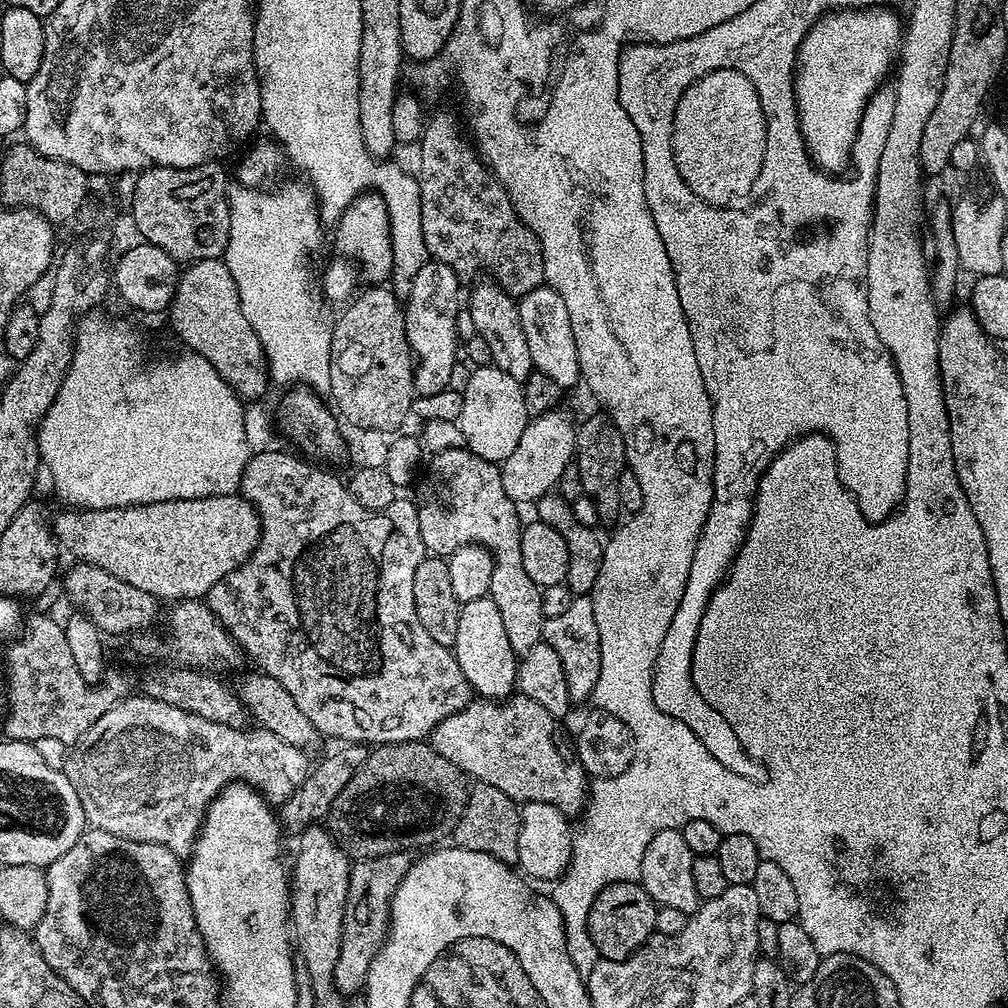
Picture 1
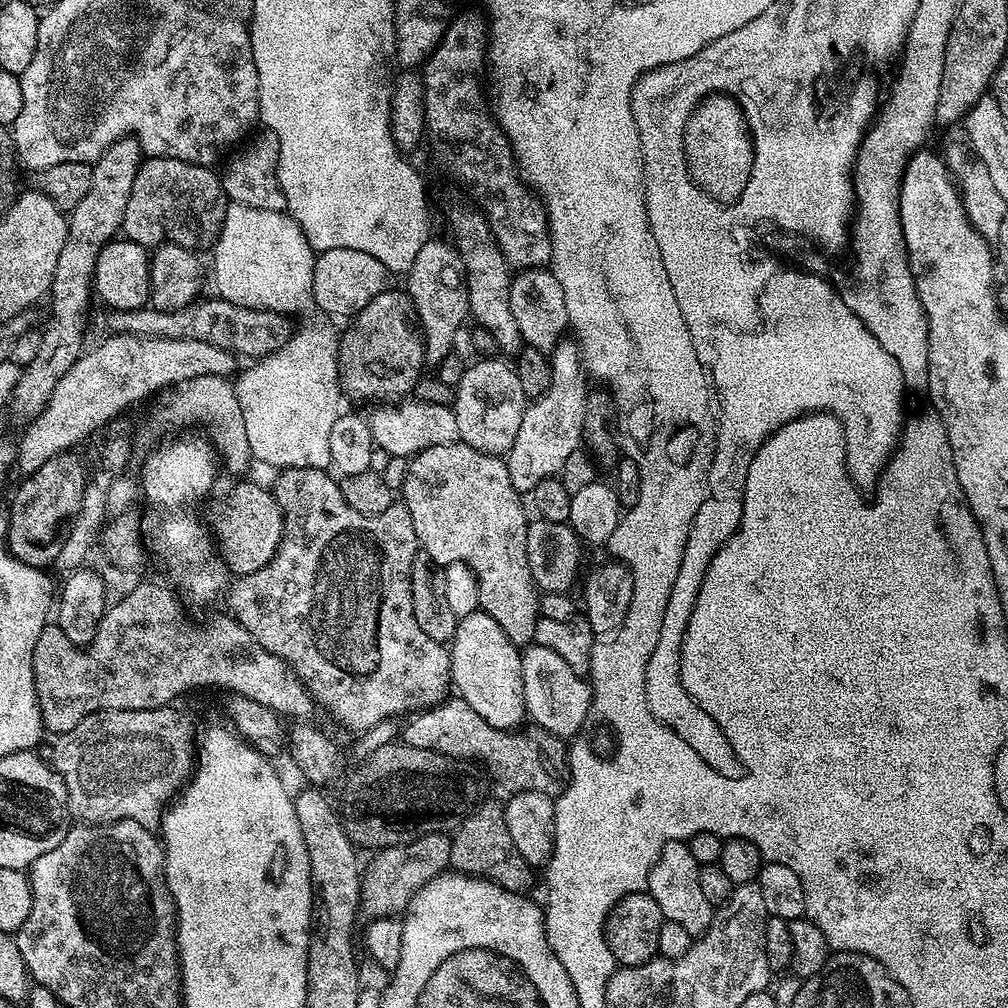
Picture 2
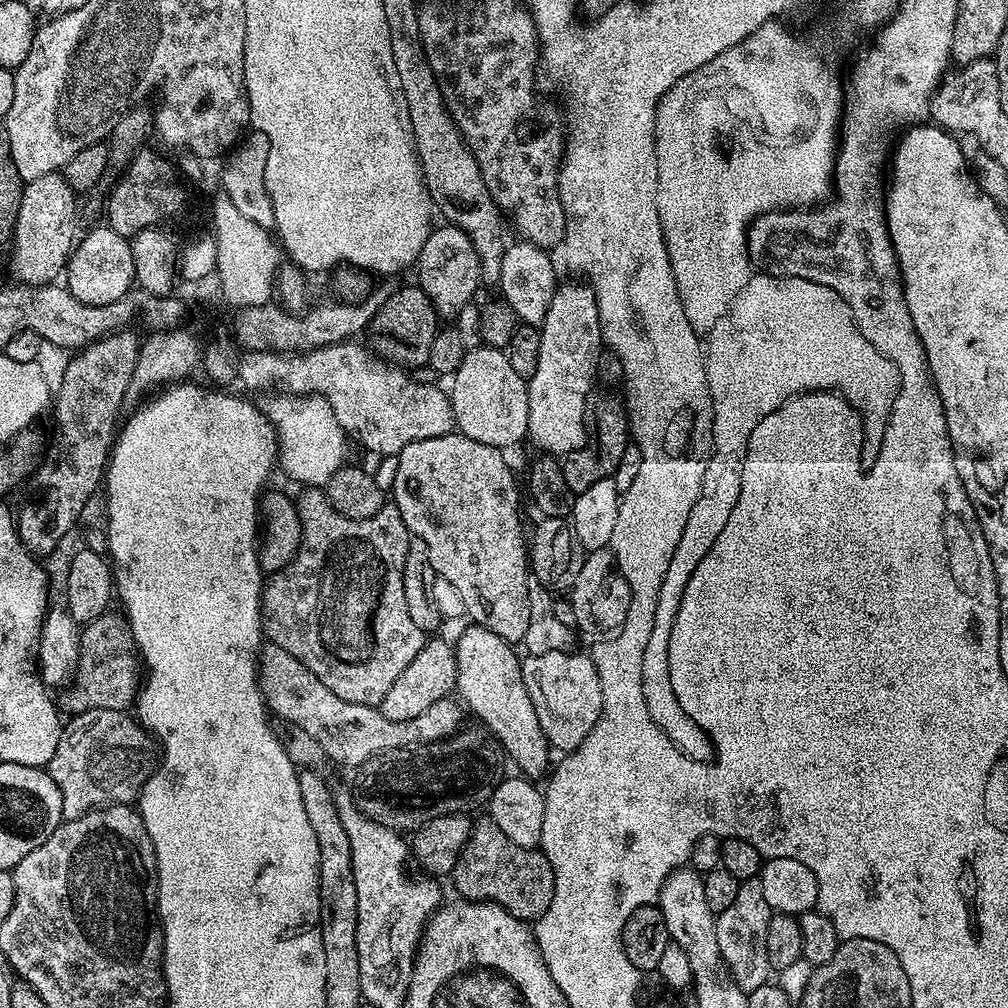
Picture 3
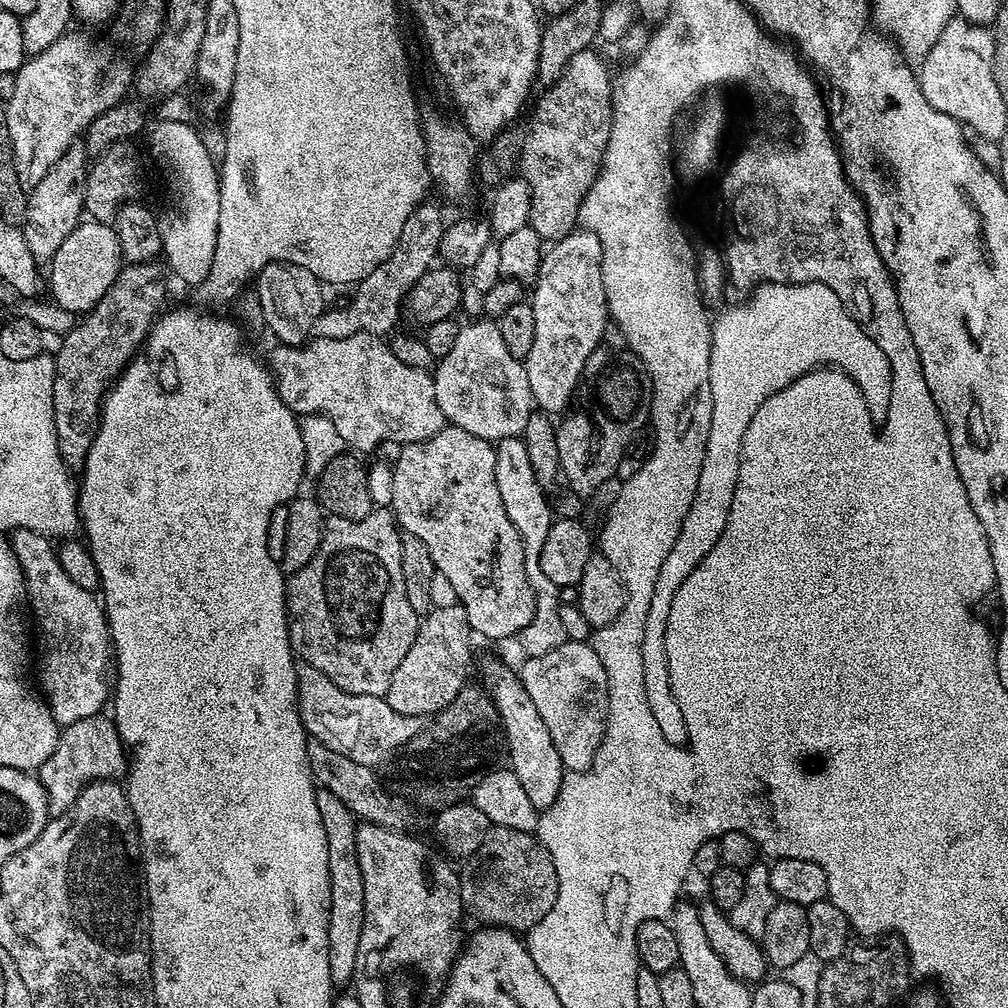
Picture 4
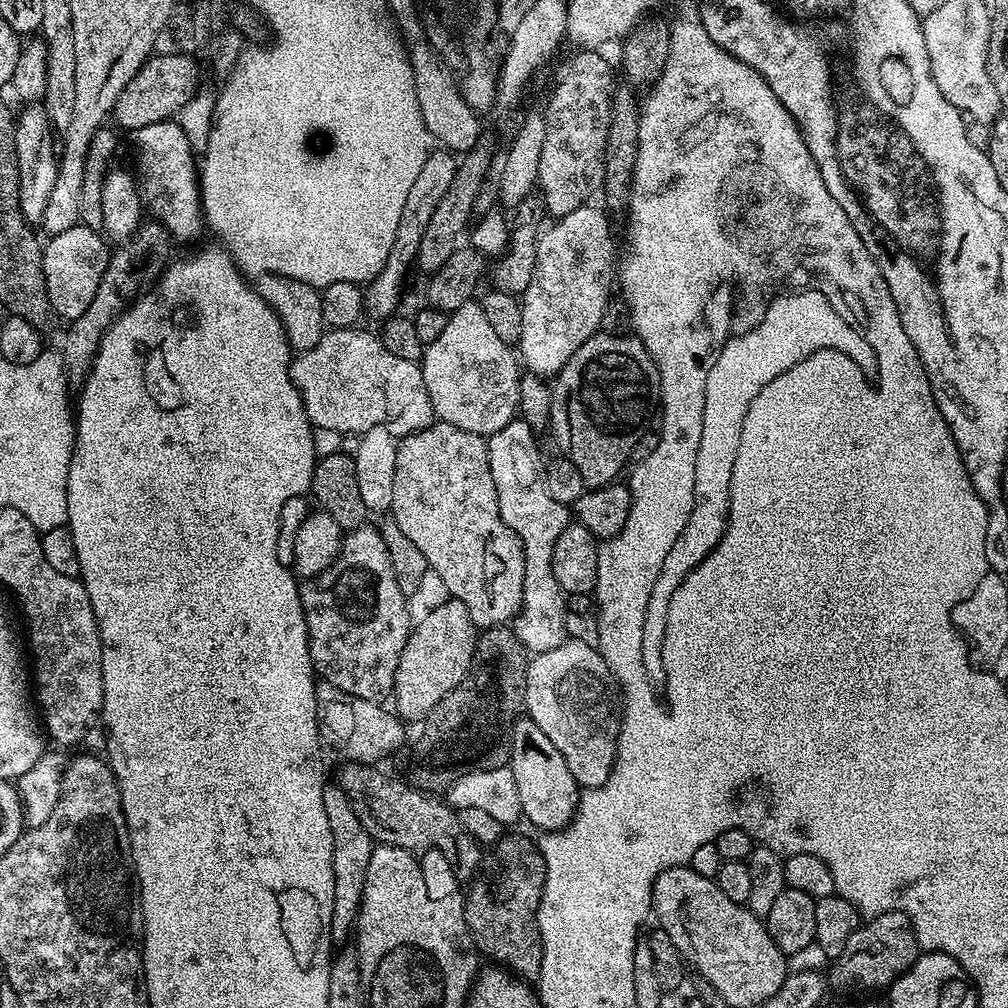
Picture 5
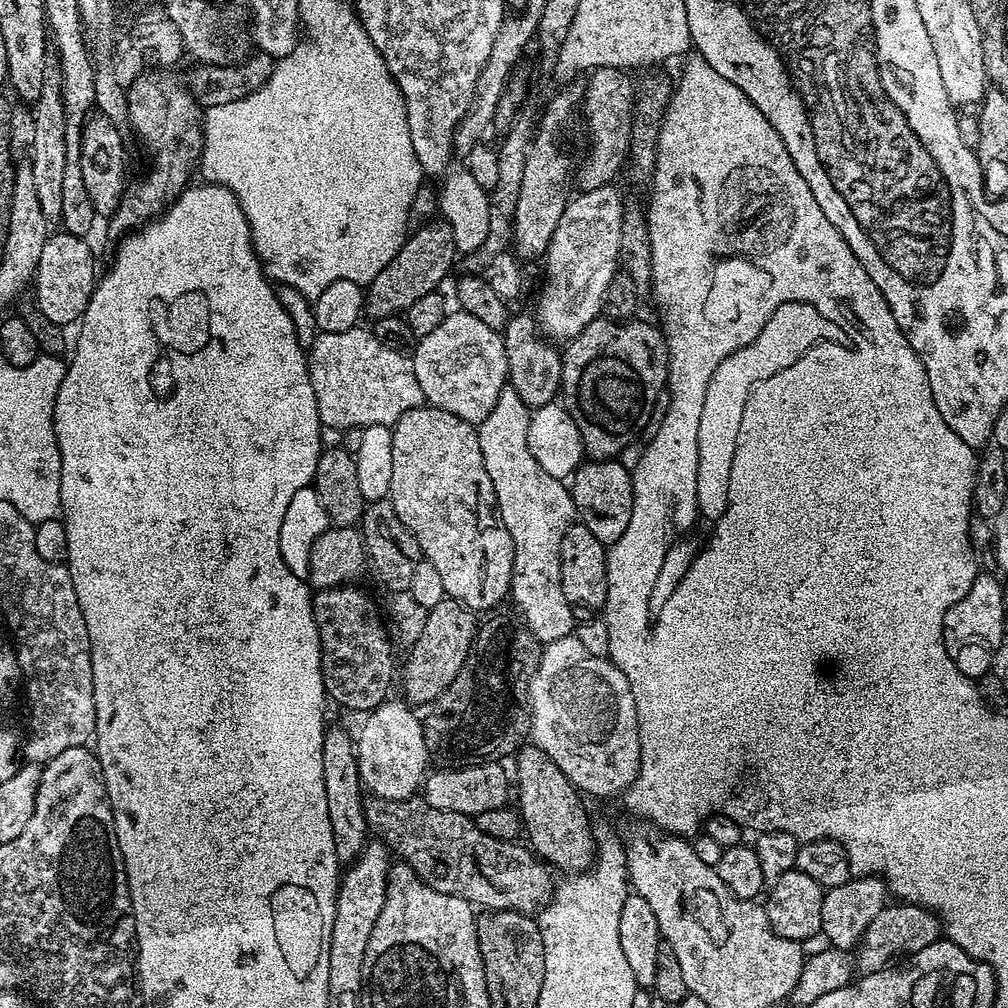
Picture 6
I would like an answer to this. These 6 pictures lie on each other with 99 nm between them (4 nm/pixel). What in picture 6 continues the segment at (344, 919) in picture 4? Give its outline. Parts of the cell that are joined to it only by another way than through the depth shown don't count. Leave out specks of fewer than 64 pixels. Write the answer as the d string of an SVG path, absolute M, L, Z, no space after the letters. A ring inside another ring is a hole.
M325 727L322 742L322 778L326 782L326 810L330 810L330 830L334 830L334 850L342 862L355 860L370 839L364 801L366 789L361 784L357 741L344 728Z

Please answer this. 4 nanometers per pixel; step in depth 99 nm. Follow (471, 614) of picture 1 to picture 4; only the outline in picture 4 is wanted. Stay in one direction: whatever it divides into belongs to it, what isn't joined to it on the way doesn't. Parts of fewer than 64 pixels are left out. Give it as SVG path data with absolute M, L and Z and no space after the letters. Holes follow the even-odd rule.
M500 660L485 662L482 687L500 715L500 724L504 727L506 756L509 761L512 759L510 770L518 774L518 782L522 782L527 797L530 802L534 802L536 809L548 808L558 798L566 769L562 758L558 758L558 750L554 750L554 741L550 738L546 725L542 723L538 709L534 702L530 702L530 694L526 694L519 675L513 669L511 672Z

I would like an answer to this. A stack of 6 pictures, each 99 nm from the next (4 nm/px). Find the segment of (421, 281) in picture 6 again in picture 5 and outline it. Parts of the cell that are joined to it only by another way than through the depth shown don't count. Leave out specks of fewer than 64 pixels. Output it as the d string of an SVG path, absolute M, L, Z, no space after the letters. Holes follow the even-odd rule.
M482 138L459 159L455 176L438 203L438 207L432 213L430 223L426 226L426 232L422 237L415 260L418 270L420 268L425 274L436 272L461 245L463 241L461 238L463 234L465 237L474 216L476 195L488 177L489 168L495 155L496 148L493 144L487 138Z

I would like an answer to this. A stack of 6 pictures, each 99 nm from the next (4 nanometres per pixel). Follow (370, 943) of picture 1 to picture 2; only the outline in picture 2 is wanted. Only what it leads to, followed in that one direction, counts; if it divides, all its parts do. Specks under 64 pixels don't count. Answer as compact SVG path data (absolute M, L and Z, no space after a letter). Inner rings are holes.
M446 832L426 834L409 844L379 849L369 866L367 863L360 881L360 907L363 915L368 915L368 918L388 918L403 913L412 896L418 894L426 882L449 871L451 849L452 838Z

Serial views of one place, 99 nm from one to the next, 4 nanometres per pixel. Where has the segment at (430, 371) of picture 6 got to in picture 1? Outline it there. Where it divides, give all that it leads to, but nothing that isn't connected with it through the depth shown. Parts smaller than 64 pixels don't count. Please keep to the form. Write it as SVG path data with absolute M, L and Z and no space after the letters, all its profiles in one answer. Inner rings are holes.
M480 366L473 371L470 382L463 392L462 414L458 421L466 447L493 462L503 462L513 454L530 417L524 401L524 389L521 381L502 374L502 370L491 366Z

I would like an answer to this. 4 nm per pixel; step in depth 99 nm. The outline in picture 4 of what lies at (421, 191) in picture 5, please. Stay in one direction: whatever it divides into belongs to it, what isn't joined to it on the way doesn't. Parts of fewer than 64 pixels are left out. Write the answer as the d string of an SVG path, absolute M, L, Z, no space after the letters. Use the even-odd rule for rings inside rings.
M422 202L414 214L402 226L398 242L386 261L360 280L353 289L354 296L346 308L328 308L315 320L313 335L318 338L348 338L353 334L374 334L378 337L389 335L396 320L402 314L403 302L410 289L418 282L422 274L437 261L440 240L445 225L438 223L440 210L434 204Z

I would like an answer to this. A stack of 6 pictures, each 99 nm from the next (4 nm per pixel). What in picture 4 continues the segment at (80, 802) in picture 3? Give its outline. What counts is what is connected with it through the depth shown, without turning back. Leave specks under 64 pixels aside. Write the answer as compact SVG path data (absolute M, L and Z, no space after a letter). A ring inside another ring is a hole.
M101 714L82 718L82 722L67 725L60 733L54 754L38 770L38 779L46 790L49 817L60 816L70 810L78 794L96 780L119 781L127 773L130 763L122 738L116 729L116 721Z

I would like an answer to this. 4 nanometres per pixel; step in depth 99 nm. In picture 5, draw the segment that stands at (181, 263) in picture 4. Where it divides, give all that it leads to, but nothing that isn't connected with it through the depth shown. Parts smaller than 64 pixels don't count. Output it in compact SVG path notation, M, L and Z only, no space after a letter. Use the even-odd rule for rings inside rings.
M163 120L133 129L130 136L136 164L134 175L145 211L159 221L175 241L192 239L200 228L203 229L204 219L198 162L185 130L176 120Z

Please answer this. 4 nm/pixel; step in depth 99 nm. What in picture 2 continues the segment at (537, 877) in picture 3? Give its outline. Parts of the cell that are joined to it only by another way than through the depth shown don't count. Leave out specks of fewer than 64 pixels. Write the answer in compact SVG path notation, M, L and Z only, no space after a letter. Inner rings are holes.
M488 802L481 803L477 807L476 811L470 813L465 820L460 824L460 827L455 829L451 833L452 838L452 849L450 850L450 865L455 871L463 872L465 876L479 876L482 880L489 880L494 882L498 886L502 886L506 890L511 892L519 892L521 894L527 893L529 890L528 887L532 884L532 872L534 872L533 865L530 865L526 862L526 858L522 858L522 854L518 854L518 850L514 850L514 841L510 838L510 830L506 830L506 818L504 817L504 806L503 803L497 802L497 804L487 804Z

